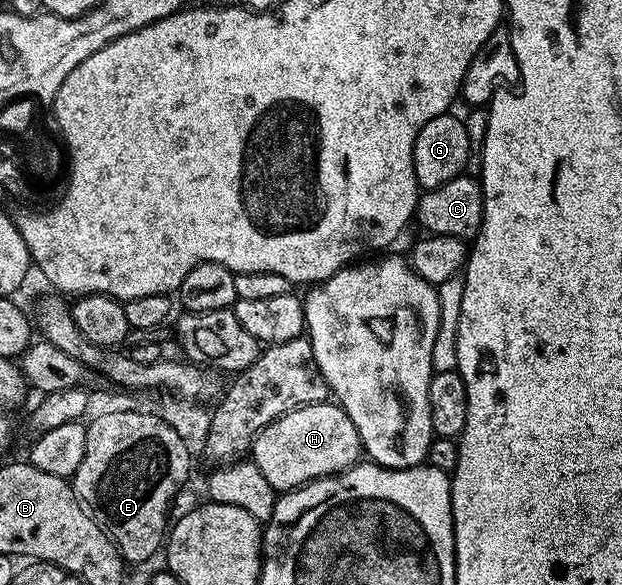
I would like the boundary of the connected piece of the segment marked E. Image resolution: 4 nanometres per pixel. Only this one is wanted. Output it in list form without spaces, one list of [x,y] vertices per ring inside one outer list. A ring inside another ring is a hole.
[[[108,412],[107,414],[99,414],[91,417],[91,422],[86,426],[87,448],[84,452],[84,458],[80,462],[80,466],[72,477],[72,485],[75,494],[79,499],[92,511],[93,517],[97,519],[103,530],[114,539],[118,550],[121,552],[123,559],[127,563],[130,562],[146,562],[154,553],[161,551],[164,546],[164,539],[168,534],[168,521],[166,522],[166,514],[171,513],[174,497],[183,486],[187,485],[190,474],[190,450],[186,447],[187,439],[174,431],[163,418],[157,418],[152,415],[142,415],[140,412]]]

